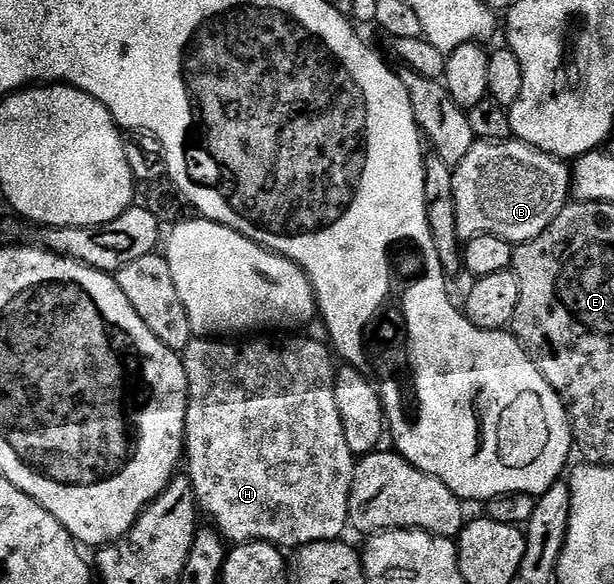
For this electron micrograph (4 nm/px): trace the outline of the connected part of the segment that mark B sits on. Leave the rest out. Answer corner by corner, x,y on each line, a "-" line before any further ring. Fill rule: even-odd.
513,138
501,142
476,142
464,162
453,169
452,194
456,202
456,230
459,241
465,242
492,234
496,238
504,238
512,245
520,245
534,240
556,219
571,199
569,163
559,157
550,156
539,148
531,148

